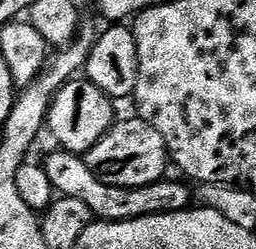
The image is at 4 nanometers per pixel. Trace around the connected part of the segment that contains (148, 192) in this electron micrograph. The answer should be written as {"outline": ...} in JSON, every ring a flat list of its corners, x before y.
{"outline":[[55,150,55,153,45,160,45,167,49,174,49,182,53,182,59,196,77,198,77,202,85,202,85,206,89,206,92,217,103,222,156,216,159,212,183,212,193,204,191,192,186,188,188,185,178,184,177,181,171,180,172,178,164,178,158,180,156,184,140,188,105,186,105,182,98,180,93,170,89,170,86,159,74,152]]}

